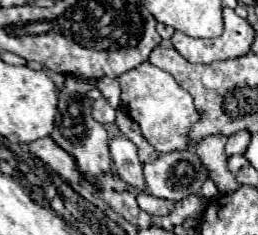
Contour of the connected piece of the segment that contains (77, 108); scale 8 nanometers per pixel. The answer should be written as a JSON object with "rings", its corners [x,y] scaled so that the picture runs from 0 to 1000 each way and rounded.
{"rings":[[[252,323],[252,357],[229,383],[229,528],[213,528],[213,553],[198,570],[198,587],[244,630],[260,638],[306,723],[322,732],[329,766],[368,766],[391,732],[430,723],[430,664],[422,664],[422,579],[399,528],[384,528],[360,494],[353,494],[353,426],[337,409],[345,383],[368,374],[368,340],[360,332],[329,332],[329,323]]]}

